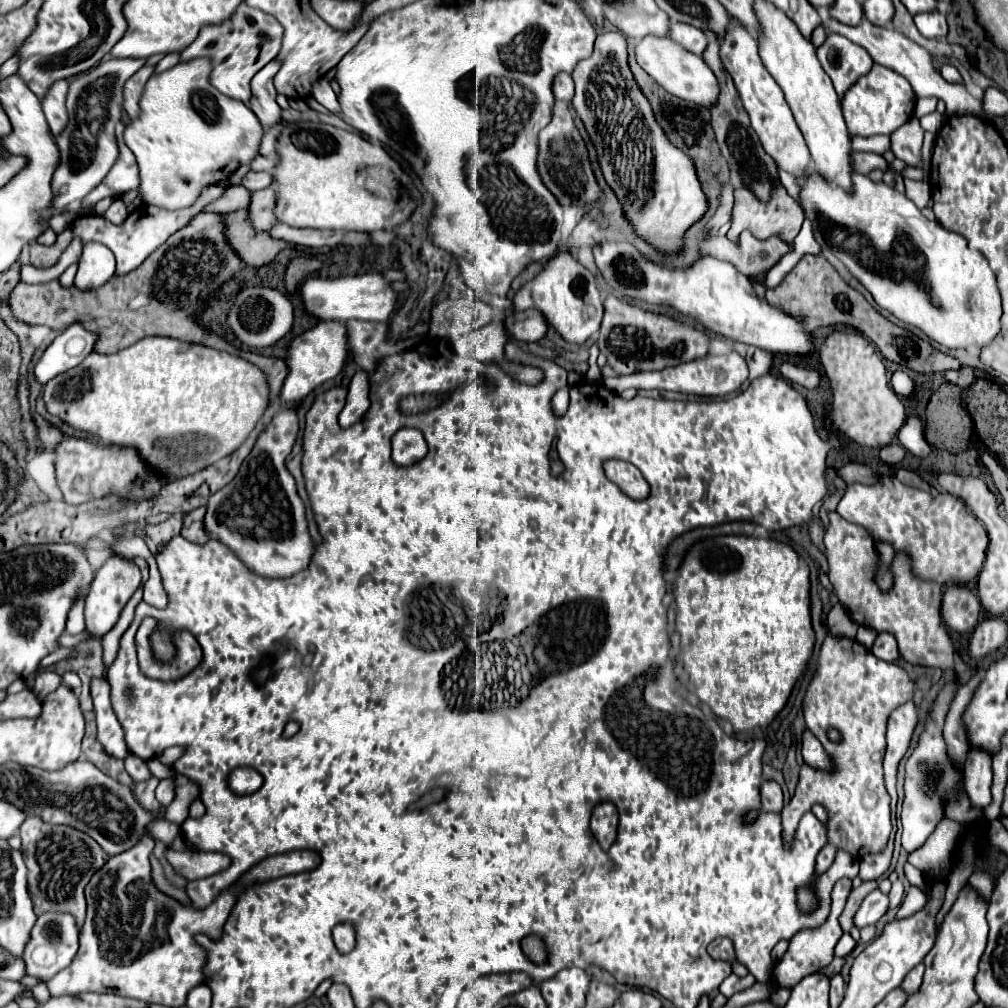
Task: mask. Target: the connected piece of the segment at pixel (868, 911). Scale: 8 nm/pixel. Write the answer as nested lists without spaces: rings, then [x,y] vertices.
[[[876,889],[876,891],[872,891],[862,901],[862,905],[860,905],[860,909],[858,909],[856,917],[854,917],[854,925],[858,929],[868,927],[868,925],[874,925],[886,913],[886,909],[888,909],[888,897]]]

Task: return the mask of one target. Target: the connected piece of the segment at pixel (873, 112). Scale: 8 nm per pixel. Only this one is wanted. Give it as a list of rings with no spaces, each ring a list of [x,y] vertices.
[[[872,65],[870,73],[862,75],[842,97],[842,111],[846,119],[846,127],[850,137],[872,137],[872,135],[892,135],[898,127],[902,127],[914,113],[916,95],[910,83],[896,75],[896,71],[888,71],[888,67]]]

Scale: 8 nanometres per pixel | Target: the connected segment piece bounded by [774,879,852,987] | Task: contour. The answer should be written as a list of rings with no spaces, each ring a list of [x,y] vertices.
[[[840,879],[834,885],[834,889],[832,889],[832,909],[830,909],[830,915],[828,915],[826,923],[820,925],[820,927],[816,927],[816,929],[802,929],[802,931],[798,931],[790,939],[788,951],[784,953],[784,957],[780,959],[780,963],[774,967],[774,975],[776,975],[776,981],[778,981],[780,987],[794,987],[804,977],[808,977],[812,973],[818,973],[820,969],[824,969],[834,959],[834,945],[842,937],[842,929],[840,929],[838,917],[840,917],[840,913],[844,909],[844,903],[846,903],[846,897],[850,893],[850,887],[852,887],[850,879]]]

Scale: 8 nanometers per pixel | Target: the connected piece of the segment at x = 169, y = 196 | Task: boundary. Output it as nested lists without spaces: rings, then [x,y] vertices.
[[[194,59],[188,63],[178,63],[164,73],[152,75],[144,87],[140,99],[140,117],[126,127],[124,141],[136,155],[142,179],[140,197],[148,205],[164,209],[192,207],[196,197],[200,197],[206,187],[226,181],[240,165],[246,165],[260,155],[258,149],[262,141],[262,125],[256,113],[248,105],[226,97],[212,87],[208,81],[210,71],[212,67],[208,59]]]

